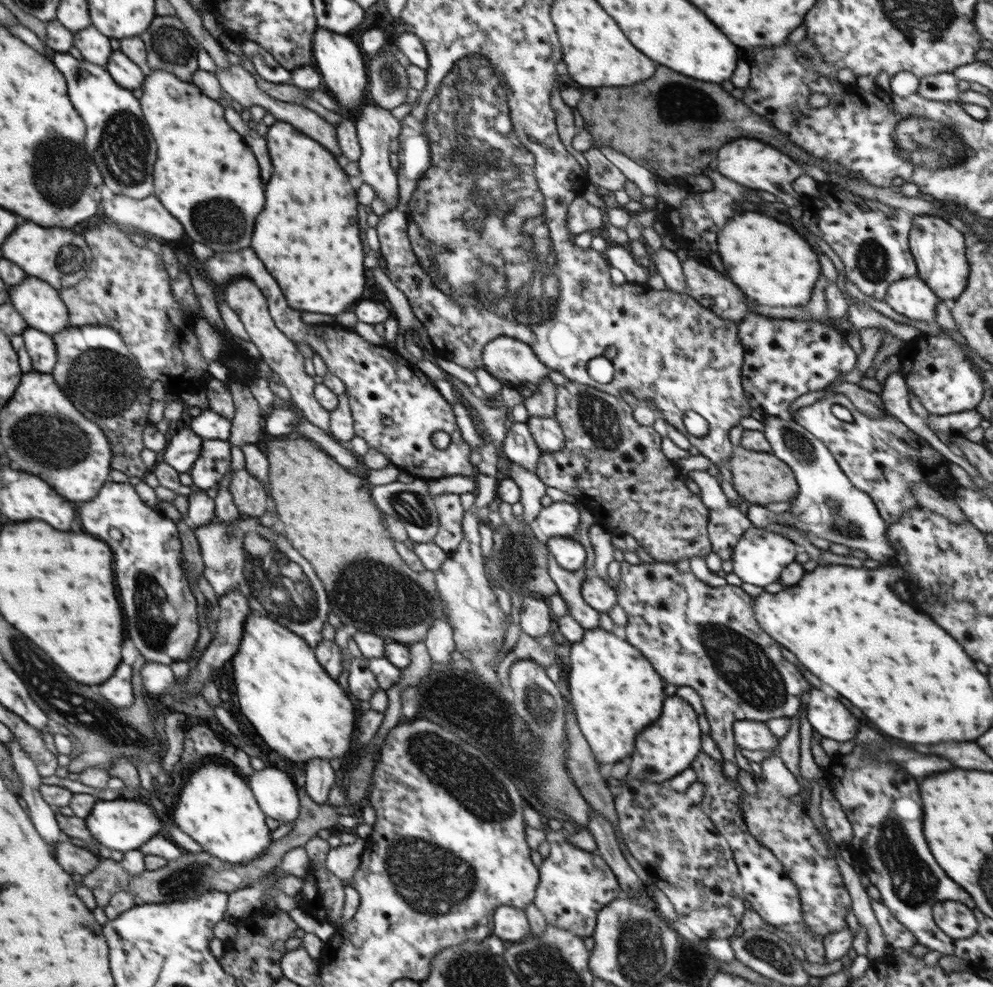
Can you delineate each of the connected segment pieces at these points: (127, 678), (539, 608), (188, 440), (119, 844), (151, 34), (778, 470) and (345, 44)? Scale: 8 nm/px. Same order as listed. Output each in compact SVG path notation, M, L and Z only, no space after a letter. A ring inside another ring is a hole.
M122 664L122 668L118 668L118 672L114 672L114 676L106 684L99 684L98 688L102 688L100 693L110 704L128 708L135 701L133 685L132 668L128 664Z
M524 597L522 609L519 612L523 632L532 638L549 634L548 630L552 624L550 609L543 598Z
M188 426L171 432L164 449L164 463L172 466L179 474L190 472L201 453L202 443L203 438Z
M117 798L108 801L97 800L90 814L84 820L91 833L97 838L98 846L102 844L102 846L106 846L110 850L120 850L123 853L140 848L154 835L160 834L160 828L162 828L158 815L145 799Z
M156 16L148 30L139 37L143 40L148 52L148 62L142 68L166 70L166 72L172 72L174 76L178 76L180 80L192 83L192 75L199 69L198 42L188 33L184 24L176 16ZM162 54L164 54L164 58L162 58Z
M738 445L727 464L732 474L732 486L746 502L766 508L772 503L792 502L798 494L798 484L792 470L774 454L754 452Z
M318 26L313 36L312 50L313 65L322 75L323 88L332 92L336 102L345 107L345 112L359 110L363 106L362 100L364 100L366 83L369 82L366 77L367 68L364 67L363 62L365 55L361 48L353 42L348 34L340 36L328 28Z

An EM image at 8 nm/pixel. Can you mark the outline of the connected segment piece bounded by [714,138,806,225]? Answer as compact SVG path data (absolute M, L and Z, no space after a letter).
M746 138L736 139L736 142L730 142L720 147L716 163L714 164L718 172L722 173L722 176L738 182L748 188L760 188L760 190L766 190L774 196L778 196L782 202L789 208L789 213L792 218L799 221L801 225L801 216L804 210L801 207L800 194L796 194L792 190L792 182L802 176L805 170L790 158L790 155L783 153L777 148L772 146L766 146L758 140L746 140Z

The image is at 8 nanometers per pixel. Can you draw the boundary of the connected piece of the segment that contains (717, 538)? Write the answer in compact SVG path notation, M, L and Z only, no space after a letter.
M691 471L688 476L700 487L699 496L709 510L707 532L712 551L722 561L730 560L735 544L753 525L738 507L730 504L714 476L707 471Z

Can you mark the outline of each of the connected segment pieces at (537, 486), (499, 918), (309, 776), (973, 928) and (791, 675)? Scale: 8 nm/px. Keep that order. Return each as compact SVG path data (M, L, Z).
M509 462L508 470L501 475L505 475L508 479L516 482L520 487L521 496L520 503L524 506L522 518L524 522L531 526L535 522L535 518L543 509L540 501L546 496L546 486L540 481L535 472L524 470L522 466Z
M502 905L494 911L493 919L492 934L509 944L523 941L531 935L525 909Z
M314 758L306 762L305 789L314 802L327 804L330 789L336 782L334 772L328 760Z
M954 901L934 903L933 919L952 939L968 939L977 932L977 920L965 904Z
M627 561L620 563L620 576L614 581L615 592L617 593L617 602L628 617L628 623L621 630L621 635L636 648L653 664L656 672L660 674L662 680L666 684L674 684L674 686L690 686L699 694L705 710L705 716L710 724L710 734L714 743L720 747L724 760L736 763L734 750L736 748L734 742L733 724L737 720L751 720L767 722L770 718L788 718L791 719L798 714L800 709L800 696L804 692L809 692L813 688L812 684L800 673L796 665L788 661L780 652L780 645L762 630L762 627L755 619L755 612L752 609L752 597L750 597L742 589L742 587L734 585L725 585L721 587L712 587L703 581L700 581L694 573L682 572L676 567L675 563L639 563L630 564Z

